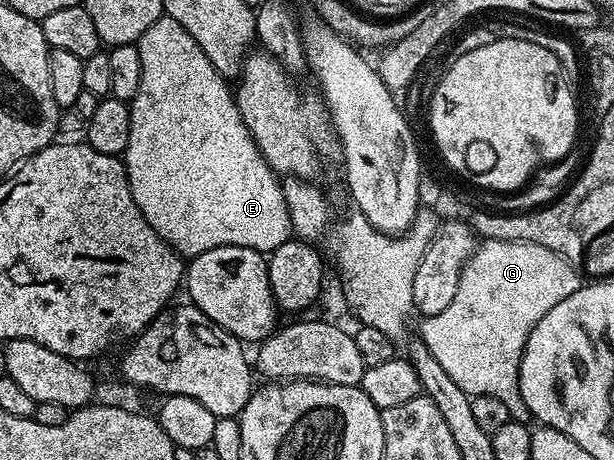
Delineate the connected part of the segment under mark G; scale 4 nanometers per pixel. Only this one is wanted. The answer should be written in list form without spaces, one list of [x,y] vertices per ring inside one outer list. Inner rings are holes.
[[[484,240],[462,266],[454,300],[441,313],[420,322],[418,337],[458,388],[470,396],[498,396],[506,404],[509,419],[527,423],[530,415],[520,395],[520,361],[526,340],[538,320],[580,285],[581,271],[542,244]]]

